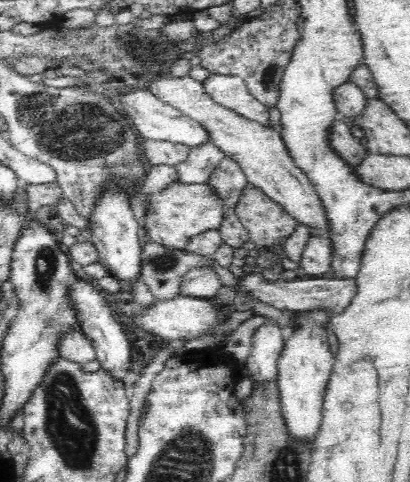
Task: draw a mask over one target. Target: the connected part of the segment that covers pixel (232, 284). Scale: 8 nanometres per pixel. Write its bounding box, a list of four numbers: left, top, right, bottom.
[138,229,239,300]

